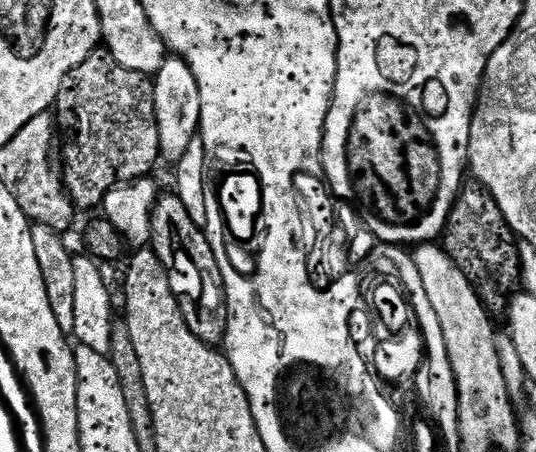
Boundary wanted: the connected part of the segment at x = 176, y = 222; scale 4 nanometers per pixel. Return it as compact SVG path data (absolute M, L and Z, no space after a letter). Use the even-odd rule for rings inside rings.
M177 193L162 194L153 206L151 250L169 271L169 284L173 294L187 308L185 320L191 333L195 333L199 341L221 345L225 341L225 326L229 320L225 311L226 276L219 269L218 254L211 249L202 224L193 220L191 212L191 207Z

